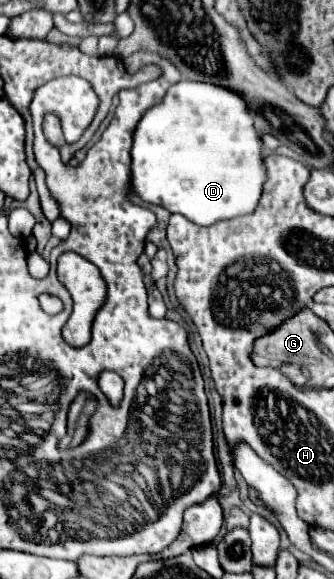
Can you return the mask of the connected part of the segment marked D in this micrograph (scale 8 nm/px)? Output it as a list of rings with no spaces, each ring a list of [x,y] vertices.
[[[180,80],[166,92],[160,104],[148,108],[134,130],[130,156],[132,190],[144,202],[162,206],[168,212],[178,212],[200,226],[252,212],[260,200],[262,184],[266,180],[260,134],[256,132],[254,120],[248,116],[244,102],[234,92],[204,82]]]

